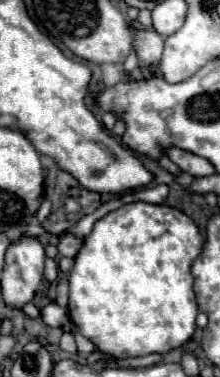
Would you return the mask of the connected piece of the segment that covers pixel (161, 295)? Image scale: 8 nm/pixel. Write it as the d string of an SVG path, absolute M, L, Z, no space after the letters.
M145 201L125 203L95 223L75 257L75 265L69 273L69 319L99 351L117 359L169 353L183 347L197 329L195 317L199 309L193 291L191 263L199 257L201 249L203 237L197 225L179 209Z

